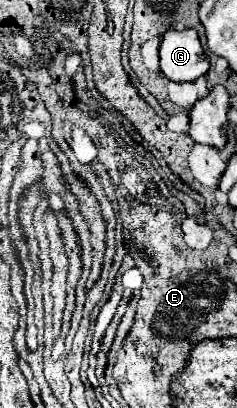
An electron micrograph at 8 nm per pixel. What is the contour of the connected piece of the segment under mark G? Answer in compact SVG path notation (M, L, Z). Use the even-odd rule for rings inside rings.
M166 30L160 44L160 70L168 80L192 82L210 66L196 30Z

